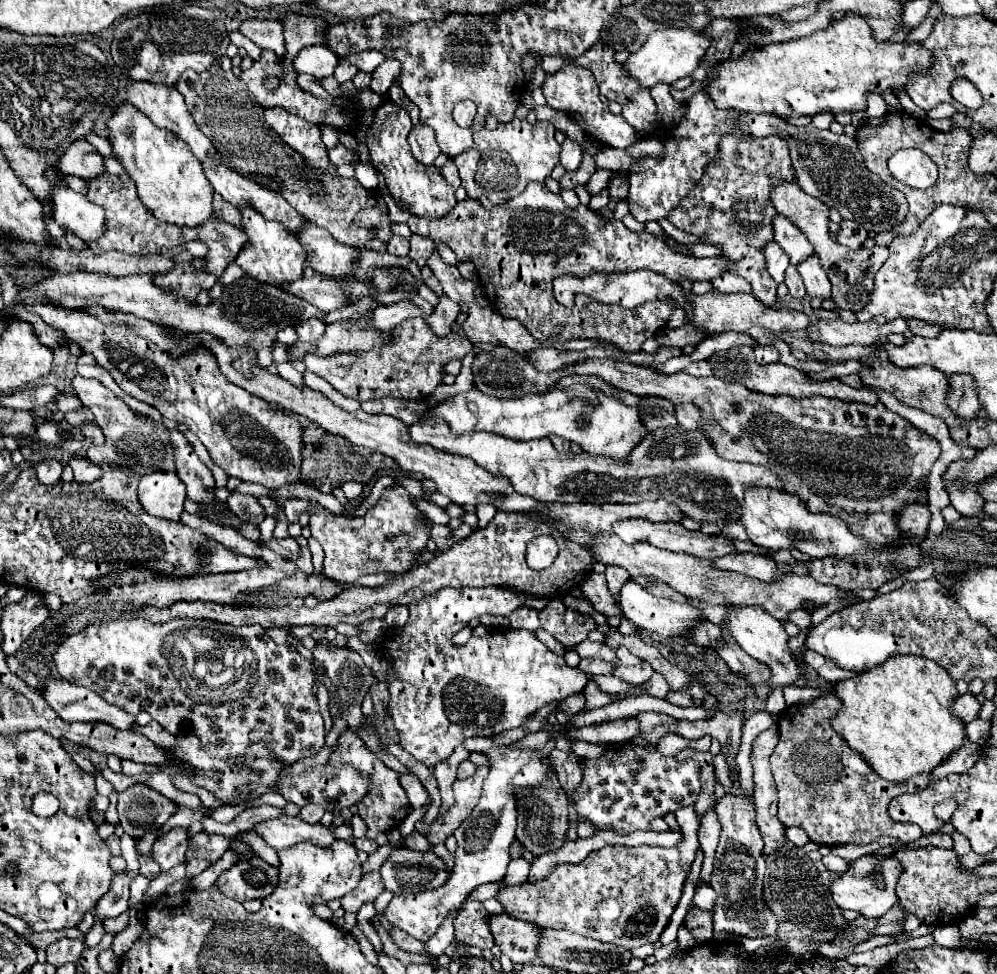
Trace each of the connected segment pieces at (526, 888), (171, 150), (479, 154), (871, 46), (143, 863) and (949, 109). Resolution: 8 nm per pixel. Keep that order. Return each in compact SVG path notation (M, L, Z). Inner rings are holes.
M694 805L678 809L676 821L684 833L684 841L678 847L604 847L592 851L576 865L556 865L546 879L502 887L498 891L498 901L504 911L516 919L552 929L566 929L624 949L656 943L682 895L686 875L700 845L696 837L700 817L694 811Z
M128 101L112 111L106 129L118 163L134 181L140 201L158 221L196 227L212 217L214 189L204 177L200 161L188 151L188 145L180 141L180 137L176 137L168 129L156 127Z
M512 119L510 123L502 123L496 129L482 129L474 133L474 145L472 149L464 151L462 155L452 157L452 161L456 163L458 171L460 171L460 179L462 179L462 187L468 191L468 197L480 201L484 207L492 207L498 205L500 201L506 201L508 197L514 197L516 193L524 191L524 187L528 185L528 181L544 181L552 169L556 167L558 159L560 159L560 145L554 139L554 127L548 125L548 121L536 121L536 123L528 123L526 119Z
M846 13L840 21L832 21L828 29L812 33L808 37L792 39L786 43L772 43L762 49L750 51L740 59L722 61L718 67L718 79L706 85L708 95L720 109L740 109L748 113L776 113L780 117L794 115L816 115L822 111L838 113L858 113L866 111L866 99L870 93L884 95L890 91L898 95L898 91L906 89L910 77L928 77L928 69L932 67L932 53L926 51L922 43L888 43L878 41L860 13Z
M138 851L138 861L140 861L140 875L146 879L156 879L160 875L160 865L152 859L152 855L144 855Z
M941 103L934 109L931 109L927 115L931 119L950 118L958 110L949 103Z

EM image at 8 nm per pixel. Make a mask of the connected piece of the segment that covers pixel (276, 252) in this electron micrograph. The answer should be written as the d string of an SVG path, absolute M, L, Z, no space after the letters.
M252 205L240 207L240 215L242 215L242 231L248 237L248 243L236 257L236 263L242 267L242 271L268 285L286 285L300 279L306 261L306 251L302 249L298 239L292 233L288 233L288 229L280 225L280 221L266 219Z

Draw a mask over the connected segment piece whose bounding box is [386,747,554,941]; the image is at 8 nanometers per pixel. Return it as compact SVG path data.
M492 747L486 751L486 757L490 761L490 773L484 781L484 793L470 817L464 819L462 825L454 831L458 847L456 867L450 879L434 891L424 891L416 895L396 895L386 907L386 919L392 923L392 927L400 927L402 931L420 941L428 941L442 925L442 919L450 911L458 909L470 891L474 891L478 885L500 881L506 875L506 867L510 863L508 849L516 839L516 793L518 789L544 787L544 781L550 779L550 771L554 767L548 755L540 757L536 749L528 747Z

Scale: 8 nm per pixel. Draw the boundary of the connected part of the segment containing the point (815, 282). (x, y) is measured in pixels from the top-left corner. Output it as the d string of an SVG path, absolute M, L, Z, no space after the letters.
M816 253L808 255L804 261L798 263L798 273L802 275L804 285L806 285L806 293L810 297L812 295L820 295L824 299L830 297L830 281L828 281Z

